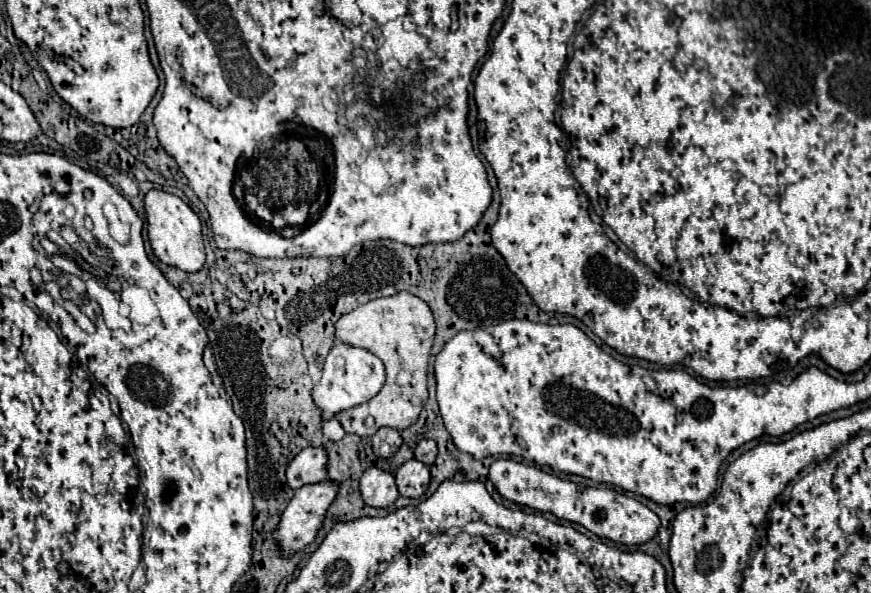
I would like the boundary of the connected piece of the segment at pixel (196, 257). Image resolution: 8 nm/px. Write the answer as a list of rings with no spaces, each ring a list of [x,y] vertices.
[[[150,190],[144,196],[144,208],[148,218],[148,238],[156,258],[168,266],[176,266],[186,272],[198,272],[204,266],[204,240],[198,214],[178,196],[162,190]]]

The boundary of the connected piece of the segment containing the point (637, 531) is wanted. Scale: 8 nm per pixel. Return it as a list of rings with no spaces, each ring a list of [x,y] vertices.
[[[500,458],[490,466],[490,482],[498,490],[498,494],[514,504],[530,506],[540,512],[550,512],[560,520],[576,522],[600,538],[610,538],[620,544],[644,544],[658,534],[660,518],[642,502],[632,496],[620,494],[610,488],[590,488],[578,486],[568,480],[560,480],[548,472],[542,472],[534,466],[526,466],[522,462]]]

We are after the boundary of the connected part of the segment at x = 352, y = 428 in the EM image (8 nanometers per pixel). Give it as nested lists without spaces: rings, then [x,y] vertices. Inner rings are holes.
[[[398,292],[388,298],[370,300],[368,304],[344,314],[336,322],[336,342],[366,348],[386,366],[386,384],[370,402],[336,414],[336,420],[342,424],[344,432],[368,438],[382,426],[404,430],[418,418],[424,400],[428,398],[426,372],[434,334],[436,324],[432,310],[422,298],[410,292]]]

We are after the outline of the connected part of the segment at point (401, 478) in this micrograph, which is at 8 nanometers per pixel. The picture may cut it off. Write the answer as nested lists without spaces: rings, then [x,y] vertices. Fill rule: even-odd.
[[[412,458],[398,468],[396,484],[398,484],[400,496],[420,498],[420,496],[424,496],[428,484],[430,484],[430,470],[426,464]]]

